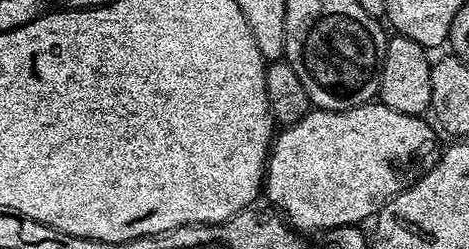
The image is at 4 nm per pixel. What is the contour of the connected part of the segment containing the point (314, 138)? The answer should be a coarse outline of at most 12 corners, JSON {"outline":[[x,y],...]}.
{"outline":[[380,101],[274,138],[290,228],[364,224],[436,165],[438,132]]}

